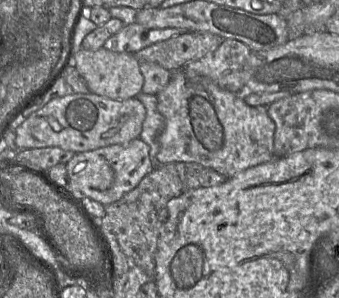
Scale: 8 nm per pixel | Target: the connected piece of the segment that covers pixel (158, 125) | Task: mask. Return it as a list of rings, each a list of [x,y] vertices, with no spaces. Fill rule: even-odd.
[[[141,92],[137,98],[144,104],[147,112],[140,138],[150,147],[149,155],[155,169],[162,165],[157,160],[157,154],[159,152],[158,135],[165,127],[165,118],[158,111],[157,95]]]

